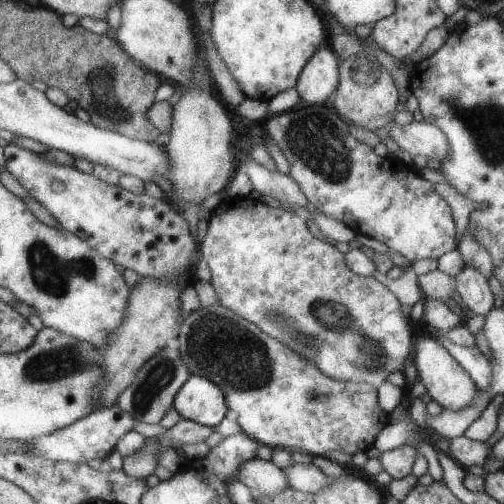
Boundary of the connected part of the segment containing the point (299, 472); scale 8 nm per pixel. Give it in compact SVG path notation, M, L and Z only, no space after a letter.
M289 464L287 468L283 468L283 474L285 474L289 487L305 494L315 494L315 492L331 486L331 477L323 474L312 464Z

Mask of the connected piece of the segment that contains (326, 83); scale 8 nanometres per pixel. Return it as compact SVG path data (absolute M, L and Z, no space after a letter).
M323 42L301 68L295 92L301 105L323 105L339 82L338 58L328 42Z

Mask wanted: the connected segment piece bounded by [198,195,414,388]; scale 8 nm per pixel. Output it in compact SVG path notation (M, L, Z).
M254 195L245 197L225 197L222 201L210 211L207 221L207 234L199 243L199 259L205 260L210 270L210 283L214 288L219 304L228 308L247 322L256 324L265 334L271 338L285 344L287 348L295 350L297 354L305 356L309 362L313 362L323 374L339 380L362 382L379 388L383 382L387 381L387 376L395 371L403 371L403 363L413 352L414 331L410 320L403 316L401 303L393 292L389 292L381 282L377 282L373 276L359 276L351 272L345 262L343 262L343 253L335 245L318 240L309 232L305 226L305 221L299 218L295 213L288 212L284 207L269 207L256 200Z

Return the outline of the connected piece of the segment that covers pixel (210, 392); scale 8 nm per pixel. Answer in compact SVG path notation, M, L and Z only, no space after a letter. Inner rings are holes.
M191 374L177 390L171 408L178 416L208 427L219 424L228 409L224 394L217 386L207 378Z

